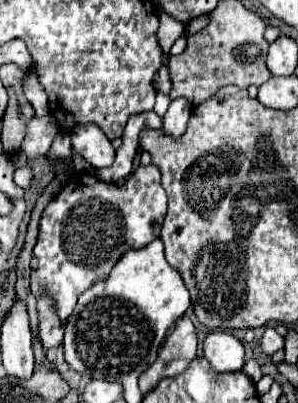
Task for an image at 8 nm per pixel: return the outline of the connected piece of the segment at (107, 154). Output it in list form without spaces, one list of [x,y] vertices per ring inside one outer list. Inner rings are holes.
[[[77,124],[67,134],[71,138],[73,150],[79,152],[93,168],[105,168],[113,164],[115,148],[101,128],[97,128],[97,124]]]

